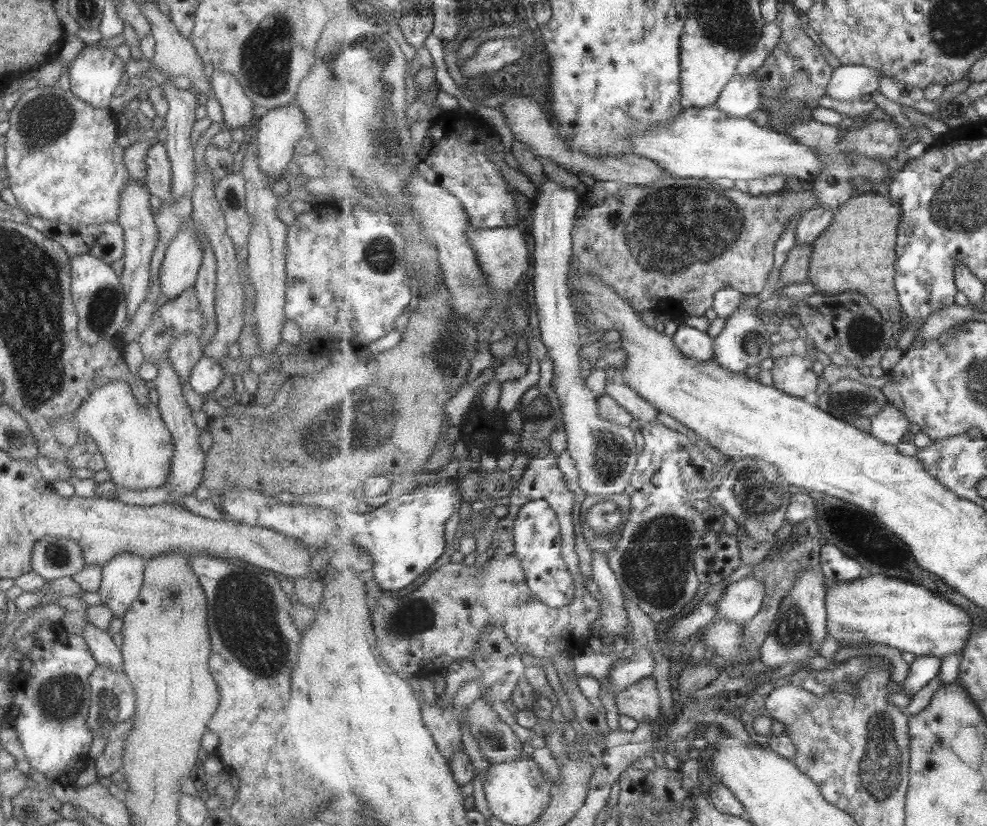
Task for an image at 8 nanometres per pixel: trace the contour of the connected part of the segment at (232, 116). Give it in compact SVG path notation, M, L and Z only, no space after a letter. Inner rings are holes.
M213 69L209 77L214 99L221 106L222 122L227 128L249 130L254 105L245 96L241 84L228 72Z

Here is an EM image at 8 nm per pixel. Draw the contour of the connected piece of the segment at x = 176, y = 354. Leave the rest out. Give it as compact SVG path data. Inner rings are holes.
M186 332L177 337L173 344L169 345L166 352L172 371L177 375L181 387L188 382L191 369L202 357L202 346L199 338Z

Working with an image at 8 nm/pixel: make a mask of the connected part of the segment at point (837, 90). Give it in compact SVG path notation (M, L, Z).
M857 64L840 65L834 69L829 86L827 86L826 96L831 97L835 101L851 101L870 97L877 92L880 86L880 77L885 76L880 70L875 70L874 68L859 66Z

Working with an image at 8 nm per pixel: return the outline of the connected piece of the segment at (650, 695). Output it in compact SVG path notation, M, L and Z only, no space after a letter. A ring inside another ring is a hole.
M651 677L643 678L615 696L620 714L630 716L639 724L662 719L660 688Z

